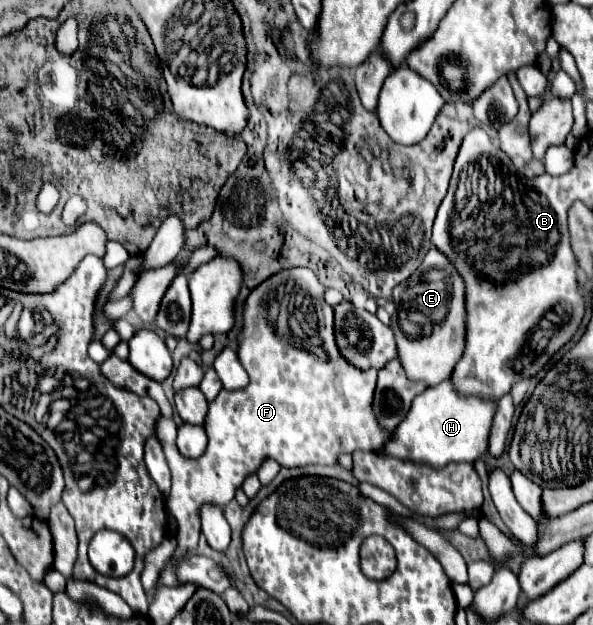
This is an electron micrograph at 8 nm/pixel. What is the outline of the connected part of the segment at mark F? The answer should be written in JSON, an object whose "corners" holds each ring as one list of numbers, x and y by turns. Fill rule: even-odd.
{"corners":[[298,267,298,269,288,269,288,271,280,271,280,273,278,273,278,275,274,275,274,277,270,277,270,279,268,279,268,281,264,281,264,283,262,283,262,285,260,285,260,287,256,287,256,289,254,289,254,291,252,291,252,293,250,293,250,295,248,295,248,299,246,299,246,309,244,309,244,331,242,331,242,335,244,335,244,337,242,337,242,341,240,341,240,349,238,349,238,357,240,357,240,363,242,363,242,367,244,367,244,369,246,369,246,371,248,371,248,375,250,375,250,385,248,385,248,387,246,387,246,389,242,389,242,391,222,391,222,393,220,393,220,395,218,395,218,397,216,397,216,399,214,399,214,401,212,401,212,403,210,403,210,409,208,409,208,417,206,417,206,435,208,435,208,449,206,449,206,453,204,453,204,455,202,455,202,457,198,457,198,459,182,459,182,457,180,457,180,453,178,453,178,448,177,448,177,446,176,446,176,443,175,443,175,440,176,440,176,434,177,434,177,432,178,432,178,426,177,426,177,425,176,425,176,423,175,423,175,422,174,422,174,421,173,421,173,419,168,419,168,418,166,418,166,417,158,417,158,423,156,423,156,433,154,433,154,437,156,437,156,439,158,439,158,443,160,443,160,445,162,445,162,451,164,451,164,457,166,457,166,461,168,461,168,467,170,467,170,473,172,473,172,493,170,493,170,497,168,497,168,511,170,511,170,515,172,515,172,517,174,517,174,519,176,519,176,521,178,521,178,523,180,523,180,531,178,531,178,549,176,549,176,553,174,553,174,557,172,557,172,559,170,559,170,561,168,561,168,565,166,565,166,567,164,567,164,571,162,571,162,575,160,575,160,581,158,581,158,583,160,583,160,585,164,585,164,587,170,587,170,585,180,585,180,581,178,581,178,579,176,579,176,573,174,573,174,567,176,567,176,563,178,563,178,561,180,561,180,559,182,559,182,557,184,557,184,555,186,555,186,551,188,551,188,549,194,549,194,547,196,547,196,545,198,545,198,537,200,537,200,517,198,517,198,511,200,511,200,507,202,507,202,505,204,505,204,503,216,503,216,505,220,505,220,507,224,507,224,505,228,505,228,503,230,503,230,501,232,501,232,499,234,499,234,495,236,495,236,489,238,489,238,487,240,487,240,485,242,485,242,483,244,483,244,479,246,479,246,477,248,477,248,475,252,475,252,473,256,473,256,471,258,471,258,467,260,467,260,465,262,465,262,461,264,461,264,459,268,459,268,457,270,457,270,459,274,459,274,461,278,461,278,463,280,463,280,465,282,465,282,467,304,467,304,465,336,465,336,457,338,457,338,455,340,455,340,453,352,453,352,451,356,451,356,449,360,449,360,451,372,451,372,453,380,453,380,451,382,451,382,449,384,449,384,445,386,445,386,443,388,443,388,441,390,441,390,439,392,439,392,431,386,431,386,429,380,429,380,423,378,423,378,421,376,421,376,413,374,413,374,409,372,409,372,397,374,397,374,389,376,389,376,371,374,371,374,369,370,369,370,371,360,371,360,369,356,369,356,367,352,367,352,365,348,365,348,361,344,361,344,359,342,359,342,355,340,355,340,353,338,353,338,347,336,347,336,341,334,341,334,327,332,327,332,323,334,323,334,311,332,311,332,307,330,307,330,305,326,305,326,303,324,303,324,285,322,285,322,283,320,283,320,281,318,281,318,277,316,277,316,275,314,275,314,271,310,271,310,269,306,269,306,267],[298,285,304,285,304,289,308,289,308,293,312,293,312,297,316,297,316,311,314,311,314,303,312,303,312,297,310,297,310,295,306,295,306,293,304,293,304,291,302,291,302,289,300,289,300,287,298,287],[264,293,268,293,268,321,264,321,264,309,260,309,260,305,264,305],[316,313,320,313,320,339,318,339,318,341,320,341,320,349,324,349,324,355,326,355,326,361,324,361,324,359,320,359,320,357,316,357,316,353,304,353,304,349,292,349,292,345,288,345,288,341,294,341,294,343,298,343,298,341,300,341,300,339,298,339,298,337,300,337,300,335,302,335,302,337,304,337,304,333,308,333,308,335,310,335,310,331,316,331,316,329,318,329,318,317,316,317]]}

